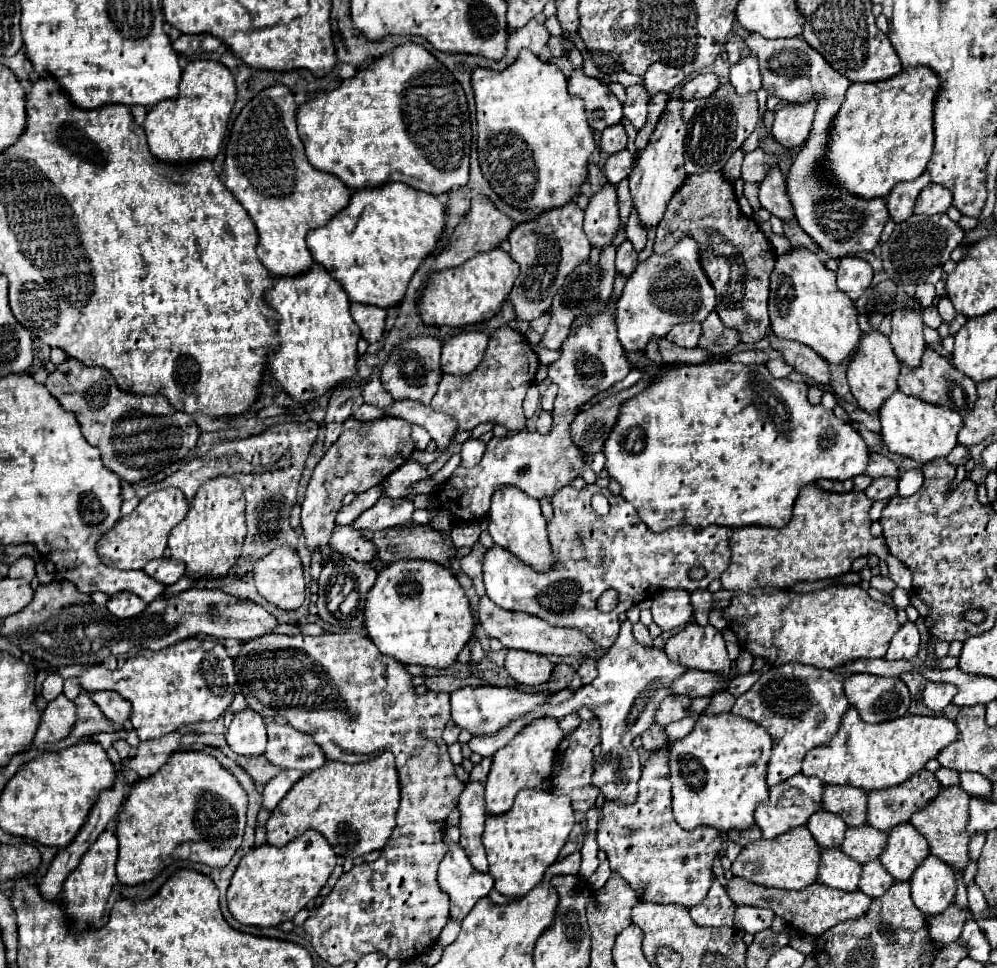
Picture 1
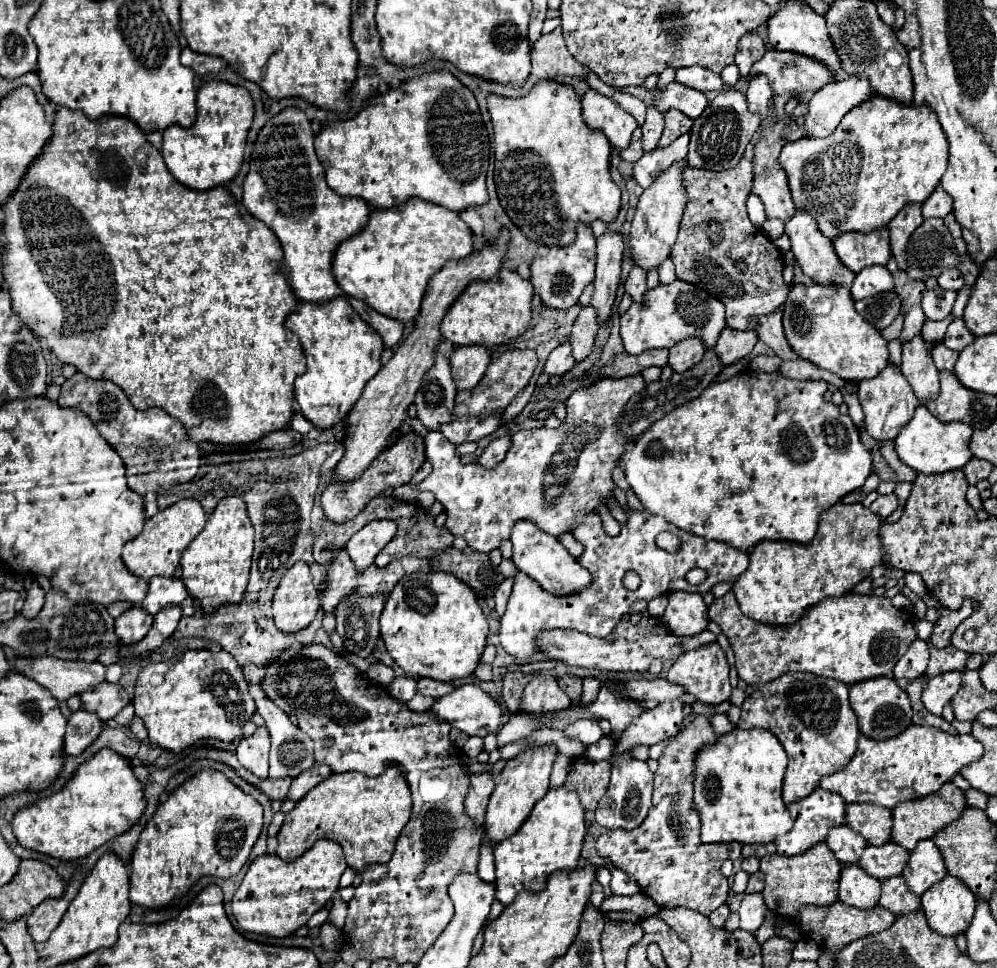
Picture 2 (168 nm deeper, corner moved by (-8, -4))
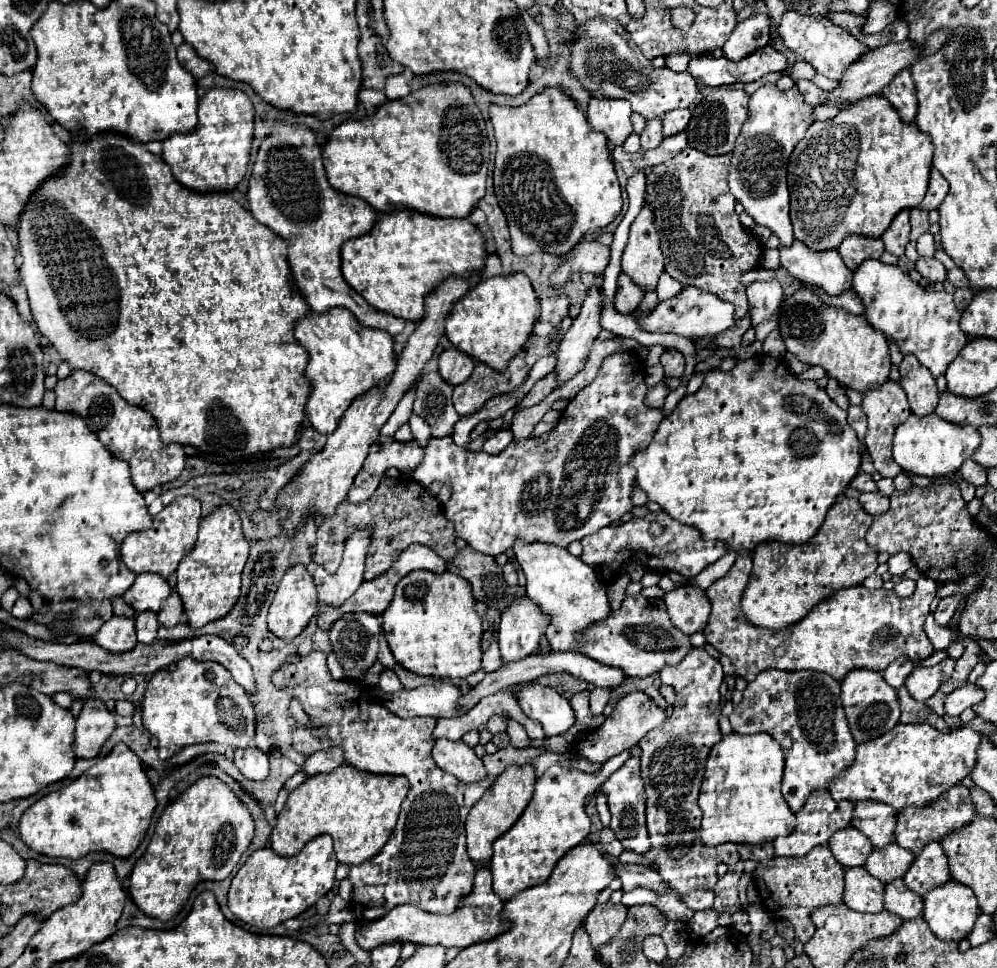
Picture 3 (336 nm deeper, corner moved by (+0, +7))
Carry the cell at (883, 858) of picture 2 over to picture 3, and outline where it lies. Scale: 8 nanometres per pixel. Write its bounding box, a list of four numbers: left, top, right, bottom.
[865,842,915,884]

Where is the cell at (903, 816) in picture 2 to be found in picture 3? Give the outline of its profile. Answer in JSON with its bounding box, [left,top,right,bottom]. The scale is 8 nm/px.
[895,784,975,854]

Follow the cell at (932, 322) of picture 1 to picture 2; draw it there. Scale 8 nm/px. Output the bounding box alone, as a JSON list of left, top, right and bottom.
[921,287,957,321]

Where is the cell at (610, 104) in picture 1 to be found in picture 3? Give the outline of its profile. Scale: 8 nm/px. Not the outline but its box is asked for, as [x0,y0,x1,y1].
[587,98,633,146]

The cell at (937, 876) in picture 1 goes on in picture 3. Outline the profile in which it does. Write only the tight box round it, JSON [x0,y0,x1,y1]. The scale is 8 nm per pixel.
[923,880,979,942]

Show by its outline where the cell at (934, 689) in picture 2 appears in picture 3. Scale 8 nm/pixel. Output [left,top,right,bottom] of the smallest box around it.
[905,658,955,702]

